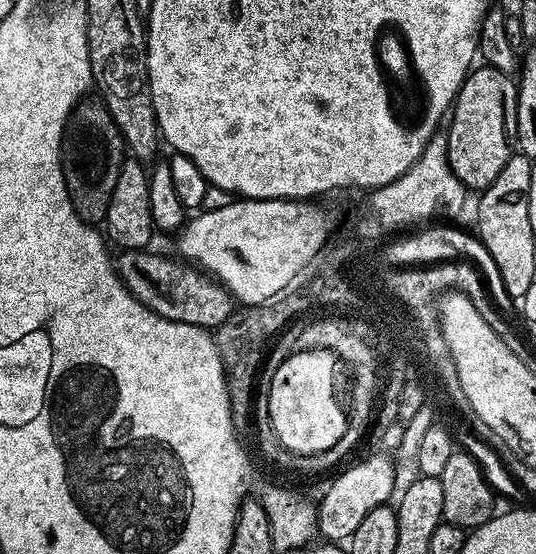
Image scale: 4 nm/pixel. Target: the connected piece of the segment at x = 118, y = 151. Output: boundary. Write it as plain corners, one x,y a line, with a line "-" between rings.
81,100
77,104
68,117
68,124
64,126
64,182
76,214
83,221
100,223
110,207
110,195
114,195
120,165
126,159
126,142
110,111
99,100
88,100

